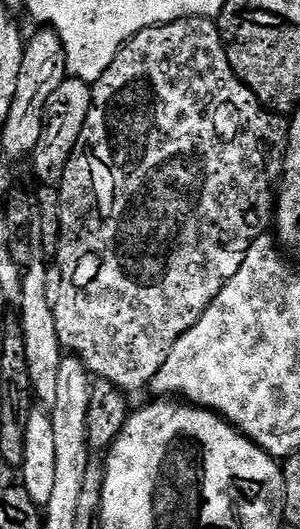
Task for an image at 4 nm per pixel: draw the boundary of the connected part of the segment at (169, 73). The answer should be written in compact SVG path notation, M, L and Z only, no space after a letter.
M188 16L185 20L142 30L121 48L106 74L92 85L92 109L86 118L82 138L58 185L61 238L54 264L62 270L62 298L54 305L54 318L58 322L60 347L80 359L96 380L110 382L125 394L133 394L139 388L147 389L158 370L162 370L162 362L166 362L174 342L200 320L200 315L214 302L222 286L238 274L250 246L265 235L267 228L264 227L267 224L269 227L274 220L274 180L272 184L272 176L268 173L268 144L274 143L279 136L281 139L282 132L279 132L276 120L277 117L260 103L230 66L220 25L207 16Z

